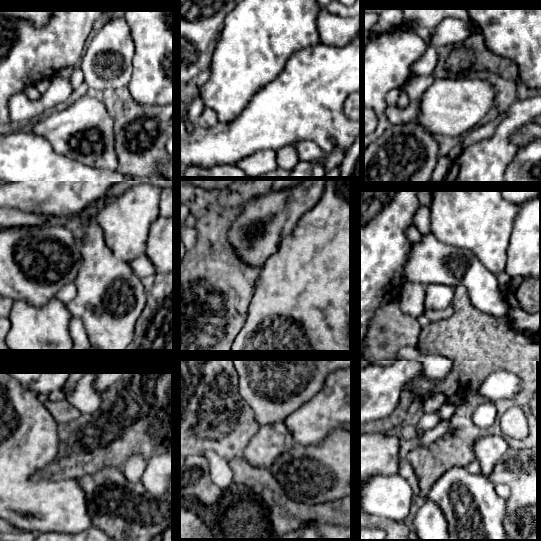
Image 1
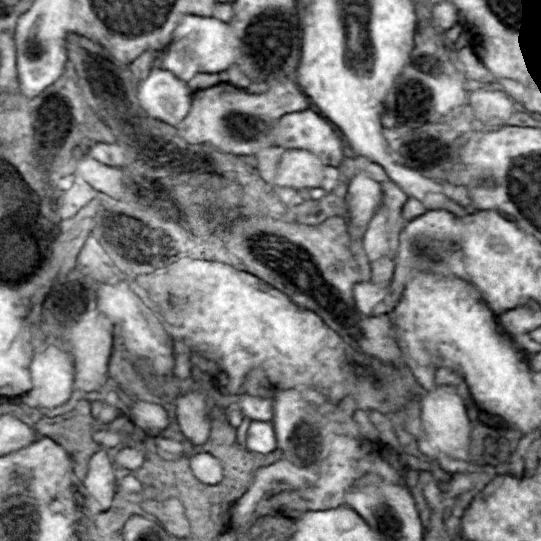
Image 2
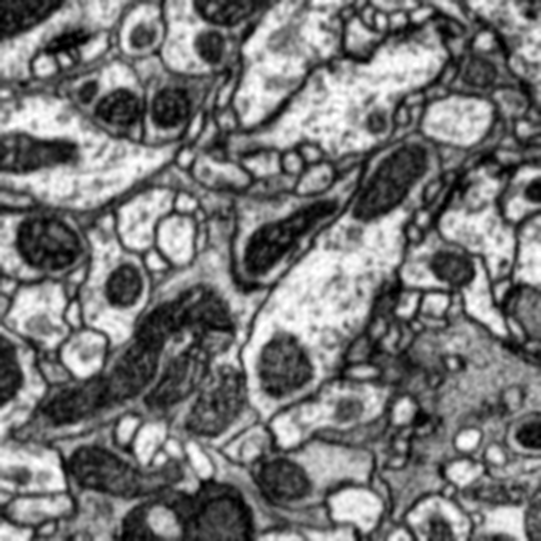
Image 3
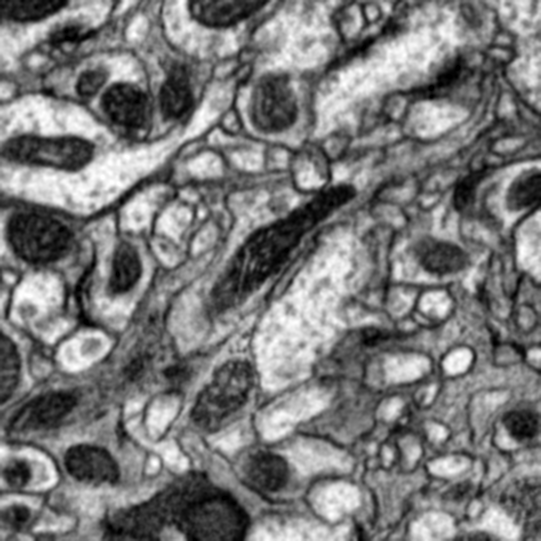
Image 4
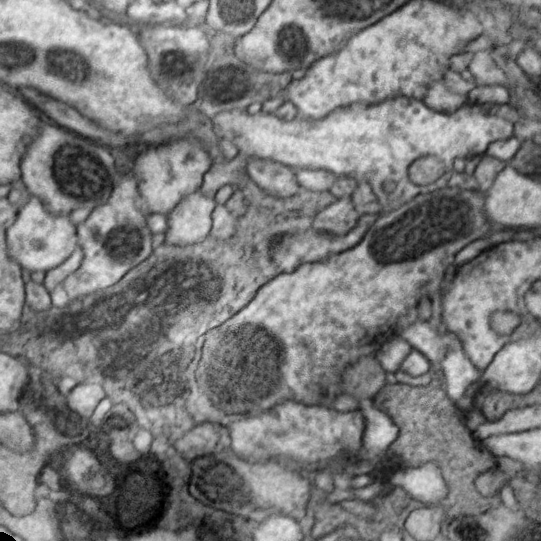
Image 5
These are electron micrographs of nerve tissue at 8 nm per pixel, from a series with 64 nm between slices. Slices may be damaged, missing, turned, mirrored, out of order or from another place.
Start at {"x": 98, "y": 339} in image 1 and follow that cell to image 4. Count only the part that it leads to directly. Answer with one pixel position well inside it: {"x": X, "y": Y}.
{"x": 124, "y": 269}

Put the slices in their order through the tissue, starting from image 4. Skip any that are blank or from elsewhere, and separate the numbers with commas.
4, 2, 3, 1, 5

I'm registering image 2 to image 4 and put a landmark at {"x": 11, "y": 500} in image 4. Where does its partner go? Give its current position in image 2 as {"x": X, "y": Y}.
{"x": 7, "y": 45}

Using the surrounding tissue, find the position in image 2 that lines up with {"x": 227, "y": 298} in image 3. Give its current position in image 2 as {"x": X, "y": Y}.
{"x": 237, "y": 231}

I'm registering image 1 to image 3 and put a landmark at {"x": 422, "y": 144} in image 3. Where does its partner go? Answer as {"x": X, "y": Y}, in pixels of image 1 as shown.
{"x": 410, "y": 137}

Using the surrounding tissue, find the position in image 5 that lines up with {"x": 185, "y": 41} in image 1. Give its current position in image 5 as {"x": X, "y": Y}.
{"x": 301, "y": 33}

